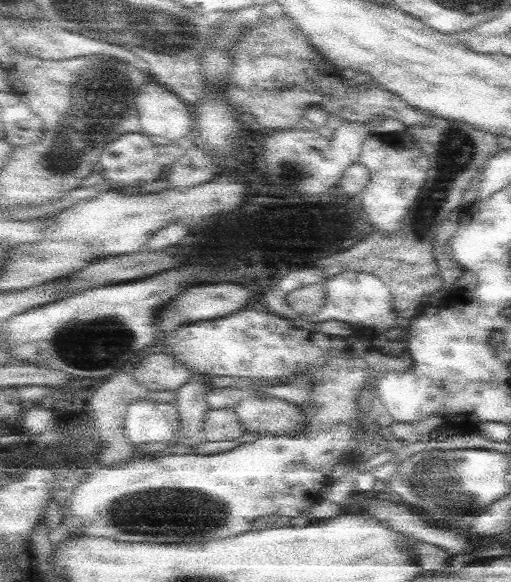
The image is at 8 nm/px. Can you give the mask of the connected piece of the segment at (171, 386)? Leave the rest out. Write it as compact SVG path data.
M166 351L148 355L132 368L132 373L150 391L177 391L193 378L193 373Z

